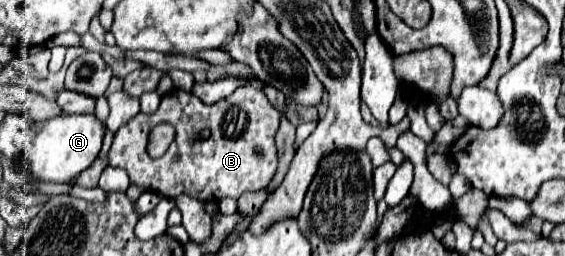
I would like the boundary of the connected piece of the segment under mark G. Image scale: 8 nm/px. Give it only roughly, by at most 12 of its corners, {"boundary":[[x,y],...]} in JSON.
{"boundary":[[95,113],[35,123],[19,167],[67,183],[97,159]]}

